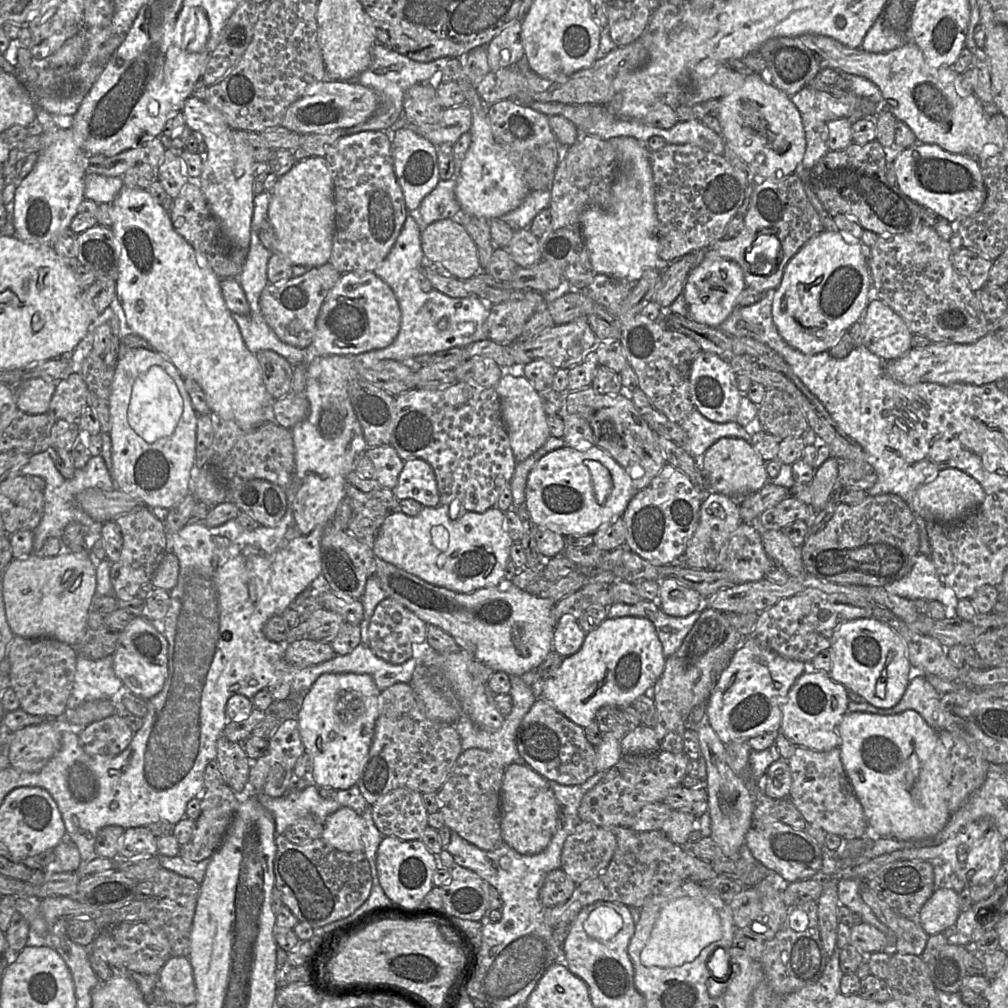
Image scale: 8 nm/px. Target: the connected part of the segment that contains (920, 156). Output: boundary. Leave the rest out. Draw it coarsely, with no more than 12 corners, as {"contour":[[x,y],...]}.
{"contour":[[917,143],[893,159],[896,185],[949,222],[987,196],[978,160]]}

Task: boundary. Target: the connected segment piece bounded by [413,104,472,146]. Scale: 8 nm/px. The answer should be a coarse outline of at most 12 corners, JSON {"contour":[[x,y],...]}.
{"contour":[[470,108],[444,109],[432,126],[413,127],[435,146],[454,145],[472,124]]}

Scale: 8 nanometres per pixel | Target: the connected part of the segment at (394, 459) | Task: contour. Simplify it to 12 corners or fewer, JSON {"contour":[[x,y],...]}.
{"contour":[[392,445],[365,450],[376,481],[395,488],[404,460]]}

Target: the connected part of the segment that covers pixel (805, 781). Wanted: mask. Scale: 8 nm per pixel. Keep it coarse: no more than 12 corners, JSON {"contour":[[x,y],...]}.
{"contour":[[796,746],[788,797],[844,841],[868,822],[839,748]]}

